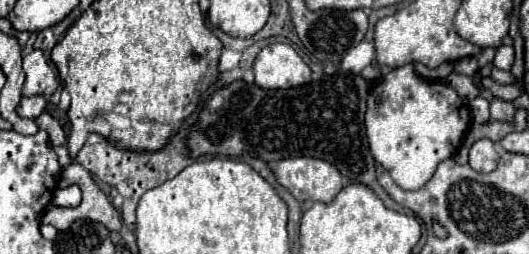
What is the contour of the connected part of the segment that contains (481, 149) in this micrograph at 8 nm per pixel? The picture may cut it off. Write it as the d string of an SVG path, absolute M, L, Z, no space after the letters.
M484 138L484 140L478 140L470 148L470 162L468 164L478 172L494 172L498 158L500 158L500 154L496 152L494 142Z

